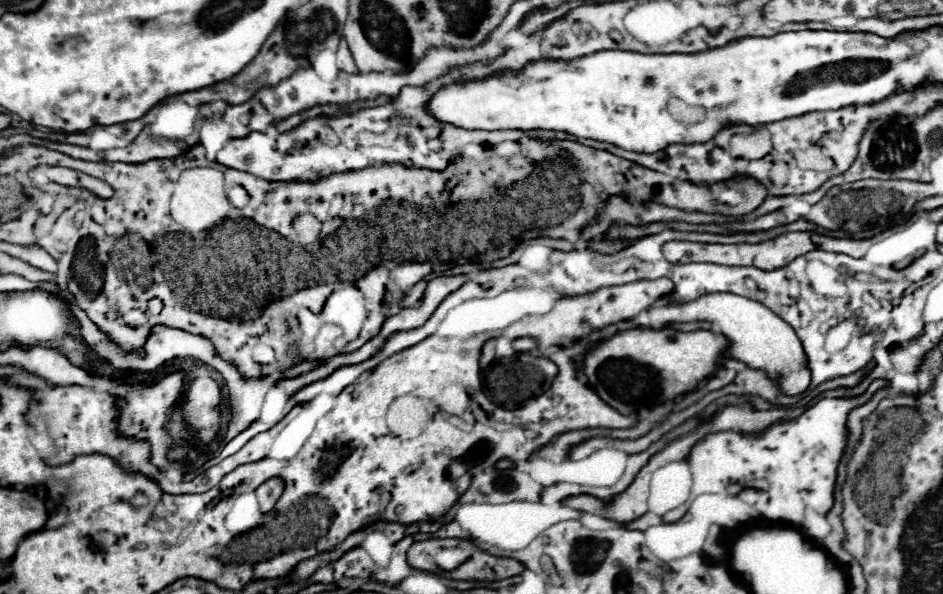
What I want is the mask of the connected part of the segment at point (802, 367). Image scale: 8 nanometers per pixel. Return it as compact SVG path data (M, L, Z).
M714 292L700 296L698 300L692 302L682 302L682 304L672 304L668 300L656 302L650 310L650 326L652 328L666 328L672 322L712 322L716 324L728 340L732 340L732 352L730 356L744 362L746 366L754 370L764 370L768 378L780 388L782 394L786 396L798 396L808 390L810 386L810 366L808 358L804 354L802 342L792 330L790 324L786 324L780 316L776 316L770 308L764 304L750 300L746 296L736 296L732 292Z

